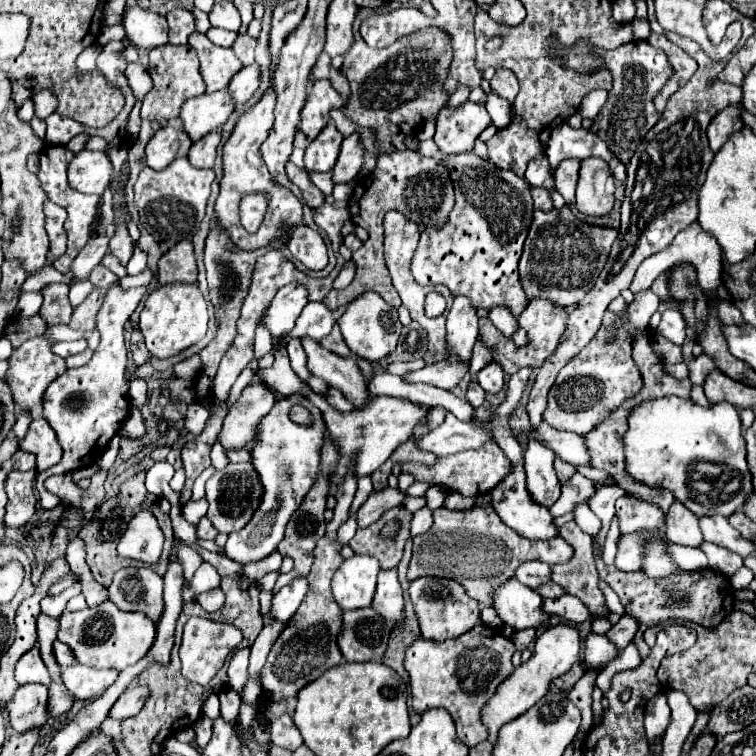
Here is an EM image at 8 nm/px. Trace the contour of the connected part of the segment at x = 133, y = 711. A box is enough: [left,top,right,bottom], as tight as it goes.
[110,686,150,720]

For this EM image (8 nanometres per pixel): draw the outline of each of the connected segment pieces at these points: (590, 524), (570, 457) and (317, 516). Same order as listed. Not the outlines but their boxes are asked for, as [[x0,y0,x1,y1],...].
[[574,504,600,536],[512,422,590,466],[274,434,338,592]]

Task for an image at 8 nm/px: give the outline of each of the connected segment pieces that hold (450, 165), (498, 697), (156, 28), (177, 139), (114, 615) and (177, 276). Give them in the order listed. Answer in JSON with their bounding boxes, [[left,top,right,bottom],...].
[[412,152,532,318],[482,622,580,742],[122,6,168,50],[146,126,190,170],[58,600,156,672],[156,240,198,284]]

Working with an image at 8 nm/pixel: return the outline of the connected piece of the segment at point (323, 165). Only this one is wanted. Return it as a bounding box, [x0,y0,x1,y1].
[306,122,342,172]

